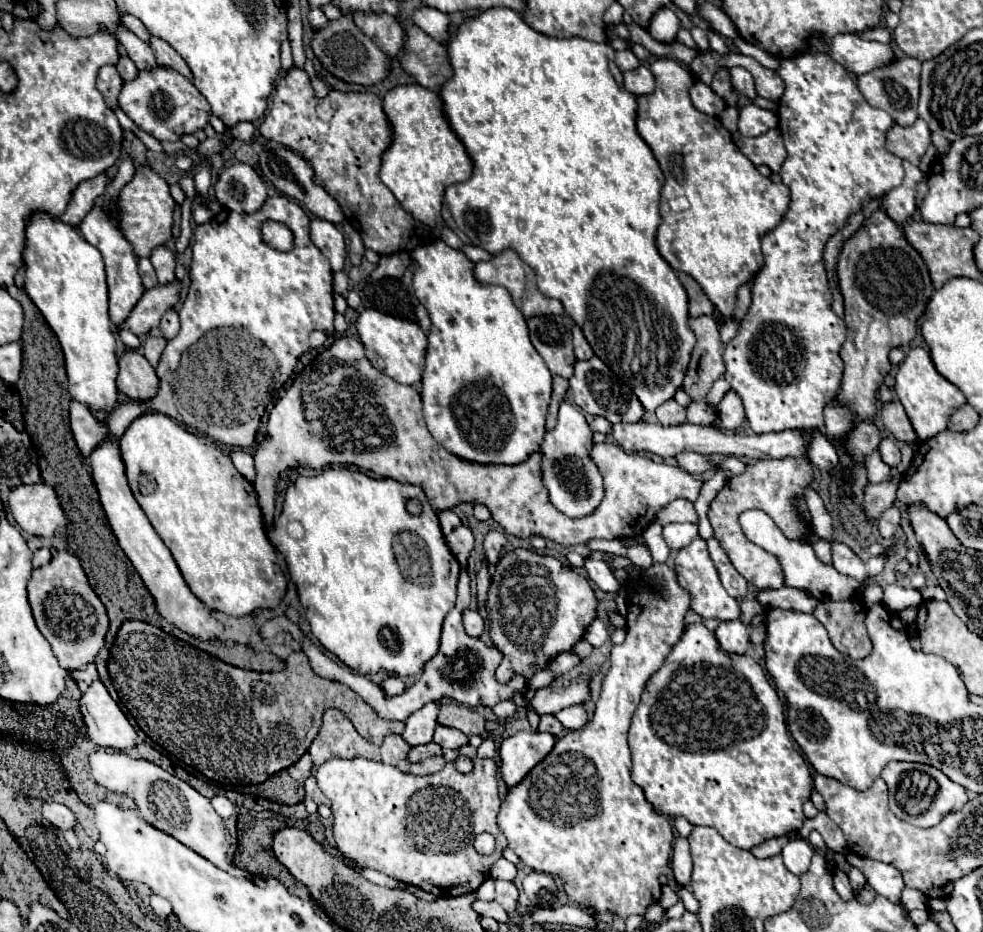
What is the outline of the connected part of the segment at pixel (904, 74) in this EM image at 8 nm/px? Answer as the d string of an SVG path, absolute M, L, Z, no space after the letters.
M899 57L897 63L889 67L875 69L871 73L857 77L857 87L865 95L865 99L883 111L887 111L897 125L913 125L917 119L917 99L919 99L919 75L921 75L921 61L913 57Z

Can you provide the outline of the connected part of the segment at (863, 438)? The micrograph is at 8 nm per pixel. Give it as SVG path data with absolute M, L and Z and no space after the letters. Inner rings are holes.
M859 421L859 425L853 429L853 433L847 439L847 447L855 457L855 463L863 463L865 457L875 451L875 447L881 441L881 431L871 421Z

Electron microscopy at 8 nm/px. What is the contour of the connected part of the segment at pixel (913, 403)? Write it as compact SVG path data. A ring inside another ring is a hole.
M913 347L905 361L899 365L897 371L897 381L895 381L895 393L899 397L899 401L903 403L907 417L917 433L917 437L921 441L935 437L937 433L947 429L947 421L949 417L955 413L955 409L959 409L963 403L967 403L965 395L953 385L949 383L945 377L941 377L929 357L929 353L921 347Z

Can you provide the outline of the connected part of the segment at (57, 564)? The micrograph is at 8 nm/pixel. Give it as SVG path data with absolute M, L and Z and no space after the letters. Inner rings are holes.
M61 549L49 565L35 569L27 583L29 605L33 609L37 629L51 643L59 665L67 671L83 669L87 663L91 663L105 645L105 633L109 629L105 607L87 583L89 581L81 569L79 559L65 549Z

